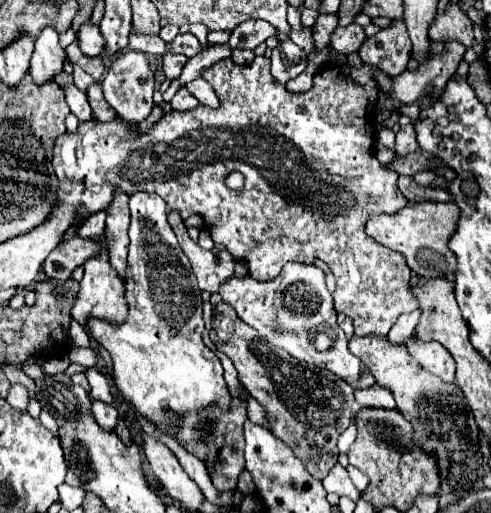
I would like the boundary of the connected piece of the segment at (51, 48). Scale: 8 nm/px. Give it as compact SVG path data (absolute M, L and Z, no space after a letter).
M46 27L36 39L36 49L30 61L30 75L36 85L52 81L58 73L64 71L66 53L58 41L58 33L52 27Z

